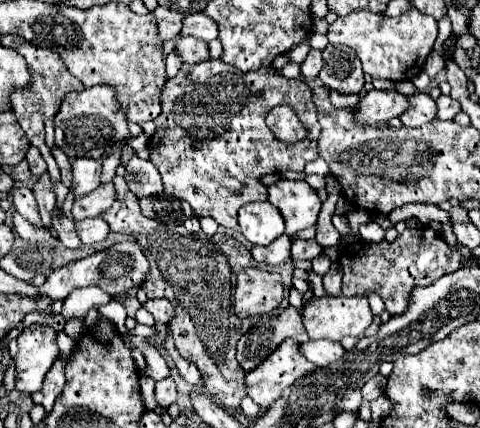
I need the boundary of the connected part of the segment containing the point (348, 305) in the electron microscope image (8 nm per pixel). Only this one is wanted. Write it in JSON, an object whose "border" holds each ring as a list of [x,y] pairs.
{"border":[[[337,295],[337,297],[319,297],[319,299],[311,299],[307,303],[307,307],[303,309],[303,325],[307,329],[307,335],[311,339],[331,339],[331,341],[341,341],[341,337],[363,337],[365,329],[371,325],[373,321],[373,313],[369,309],[367,297],[363,295],[355,295],[355,297],[345,297],[345,295]]]}

